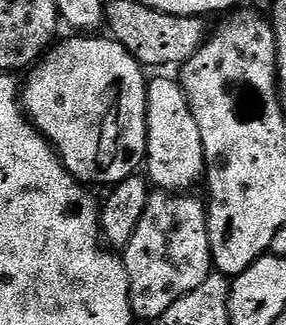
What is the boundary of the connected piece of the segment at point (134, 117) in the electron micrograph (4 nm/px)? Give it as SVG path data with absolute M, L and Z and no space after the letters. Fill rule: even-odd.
M102 36L70 37L74 38L68 39L67 42L60 43L61 41L59 41L57 45L25 75L25 78L27 78L26 82L24 78L24 85L20 90L20 101L23 111L28 115L29 121L33 122L39 132L50 141L50 145L54 147L55 152L57 152L58 157L62 159L63 164L66 166L66 171L70 173L70 175L77 178L79 182L89 184L91 187L103 186L103 188L109 188L115 186L117 182L123 182L125 178L135 177L137 170L134 169L136 169L137 166L139 169L146 161L146 87L148 85L148 78L147 75L142 75L145 74L142 65L140 65L120 43L115 42L113 38L109 36L103 36L103 38L98 38Z

